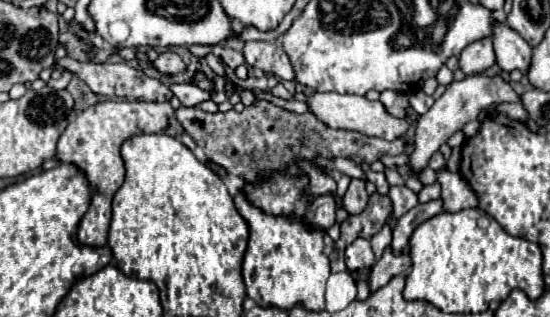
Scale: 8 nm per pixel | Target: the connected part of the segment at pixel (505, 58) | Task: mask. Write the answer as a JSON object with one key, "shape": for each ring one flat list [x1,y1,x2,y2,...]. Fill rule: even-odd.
{"shape":[[493,22,493,48,497,54,497,64,505,70,511,72,513,68,519,68,525,72,529,68,529,58,531,58,531,46,517,34,513,28,509,28,505,22]]}

